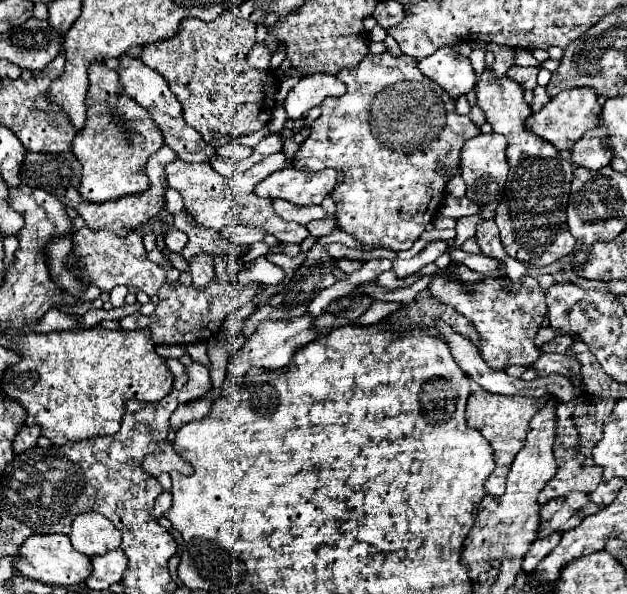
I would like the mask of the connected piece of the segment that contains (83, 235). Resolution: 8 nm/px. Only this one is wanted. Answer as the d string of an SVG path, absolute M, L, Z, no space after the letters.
M81 228L73 236L75 240L75 256L81 258L79 272L83 278L91 278L91 284L99 286L103 292L111 292L115 286L125 284L133 286L131 290L143 290L149 296L157 294L161 284L165 282L165 270L147 260L147 252L141 242L139 232L129 232L125 238L109 232L109 230L89 230Z

